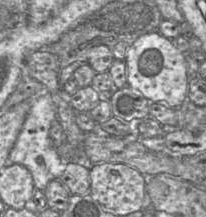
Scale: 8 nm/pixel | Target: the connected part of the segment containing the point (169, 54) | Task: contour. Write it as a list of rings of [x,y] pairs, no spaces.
[[[158,31],[141,35],[133,41],[127,50],[125,64],[127,86],[139,91],[150,102],[178,109],[188,99],[190,78],[186,70],[184,54]]]

